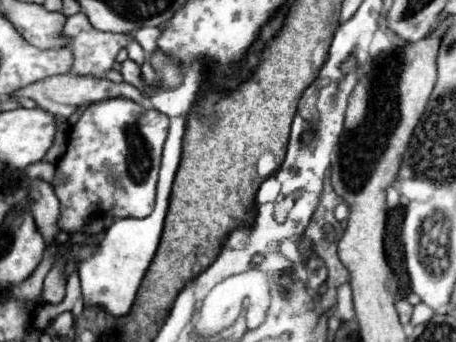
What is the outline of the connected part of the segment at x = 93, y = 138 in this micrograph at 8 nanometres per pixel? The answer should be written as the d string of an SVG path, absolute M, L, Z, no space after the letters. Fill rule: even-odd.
M111 97L87 107L79 121L71 127L67 151L55 165L53 189L61 203L61 217L57 221L59 229L69 235L79 233L87 225L89 217L95 215L97 211L111 215L115 219L147 217L153 211L155 203L155 185L161 165L163 143L167 137L167 127L169 119L163 113L155 109L145 109L139 103L125 97Z

